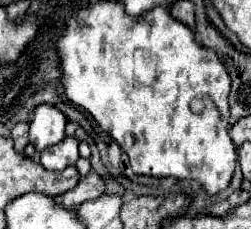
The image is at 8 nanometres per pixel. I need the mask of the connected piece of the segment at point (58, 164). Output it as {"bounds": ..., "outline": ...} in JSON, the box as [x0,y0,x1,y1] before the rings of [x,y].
{"bounds":[40,138,80,170],"outline":[[[64,138],[60,144],[54,144],[46,148],[40,154],[40,162],[48,170],[64,170],[68,166],[74,166],[76,160],[80,158],[78,154],[78,140],[76,138]]]}

